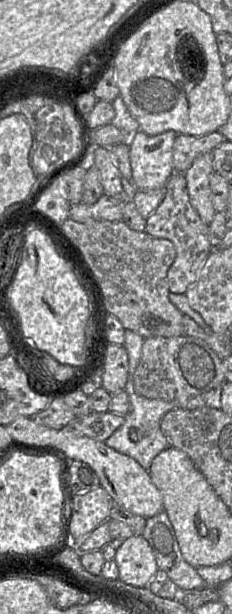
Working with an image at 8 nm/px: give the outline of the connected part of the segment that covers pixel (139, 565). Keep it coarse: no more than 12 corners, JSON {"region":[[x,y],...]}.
{"region":[[142,535],[127,538],[114,560],[119,580],[147,587],[158,571]]}

